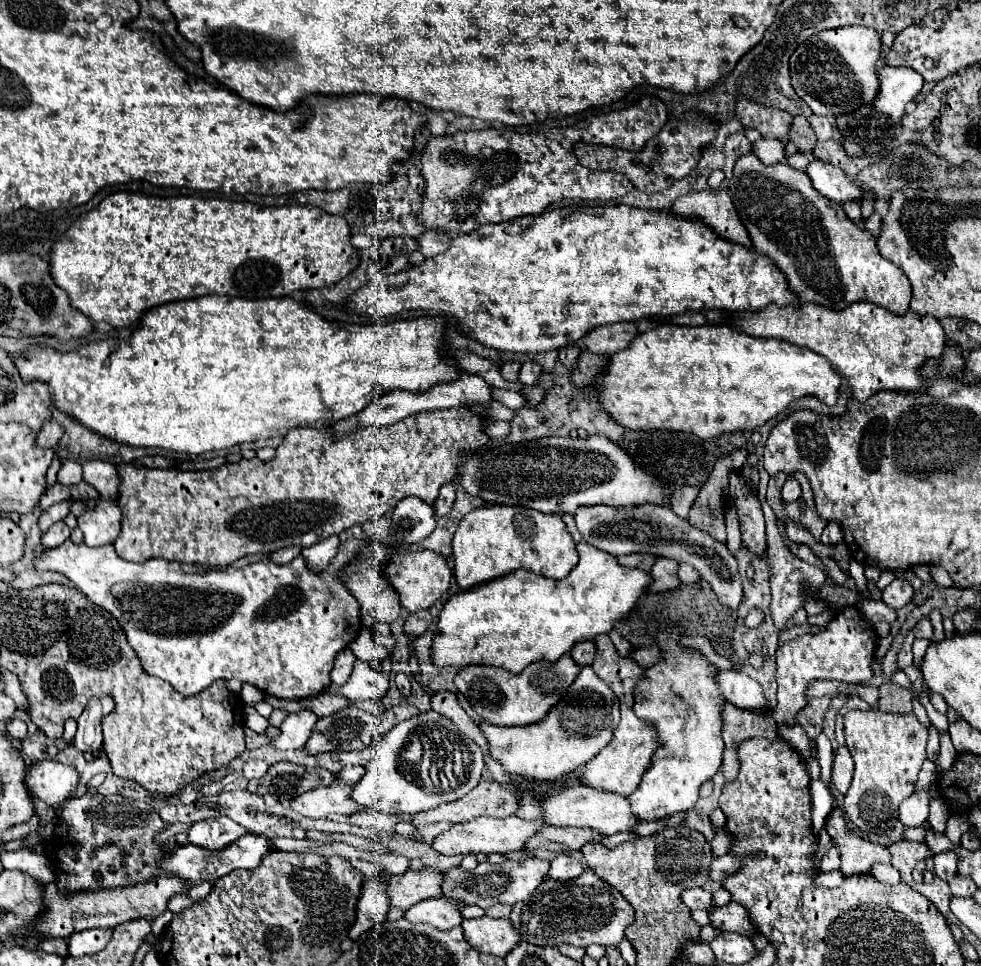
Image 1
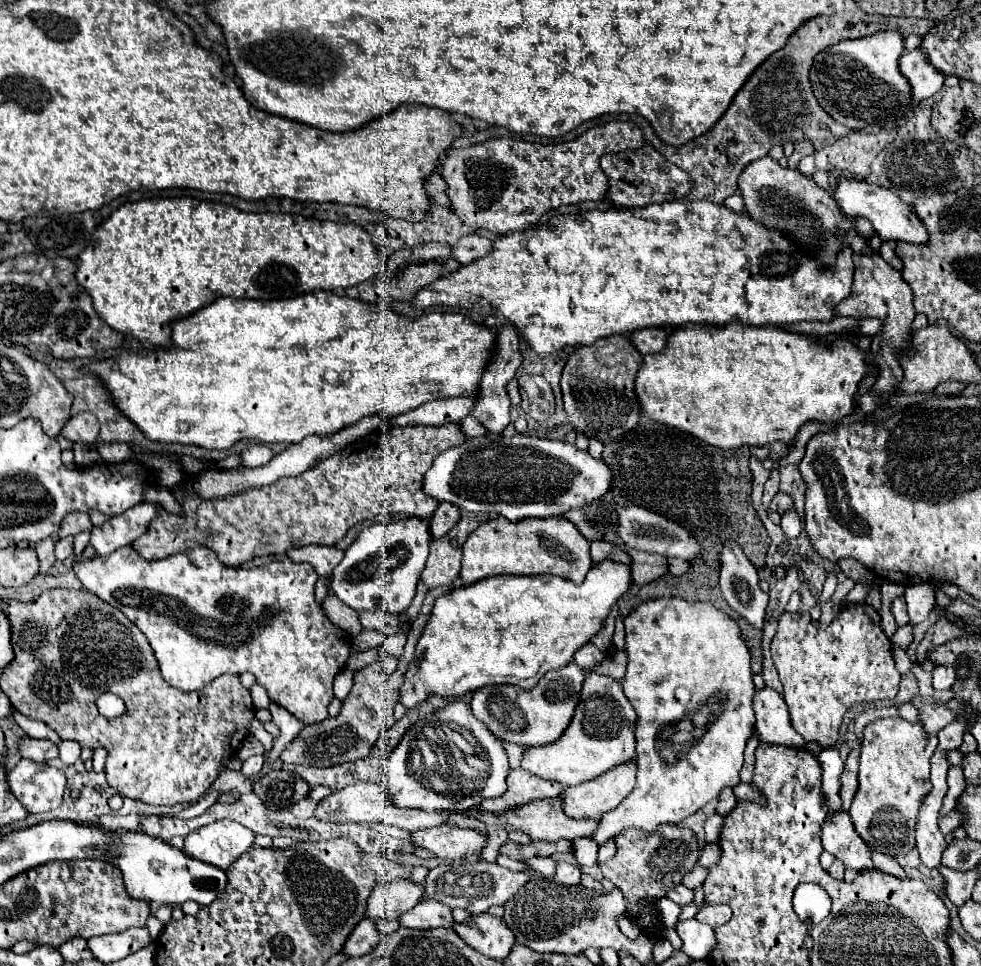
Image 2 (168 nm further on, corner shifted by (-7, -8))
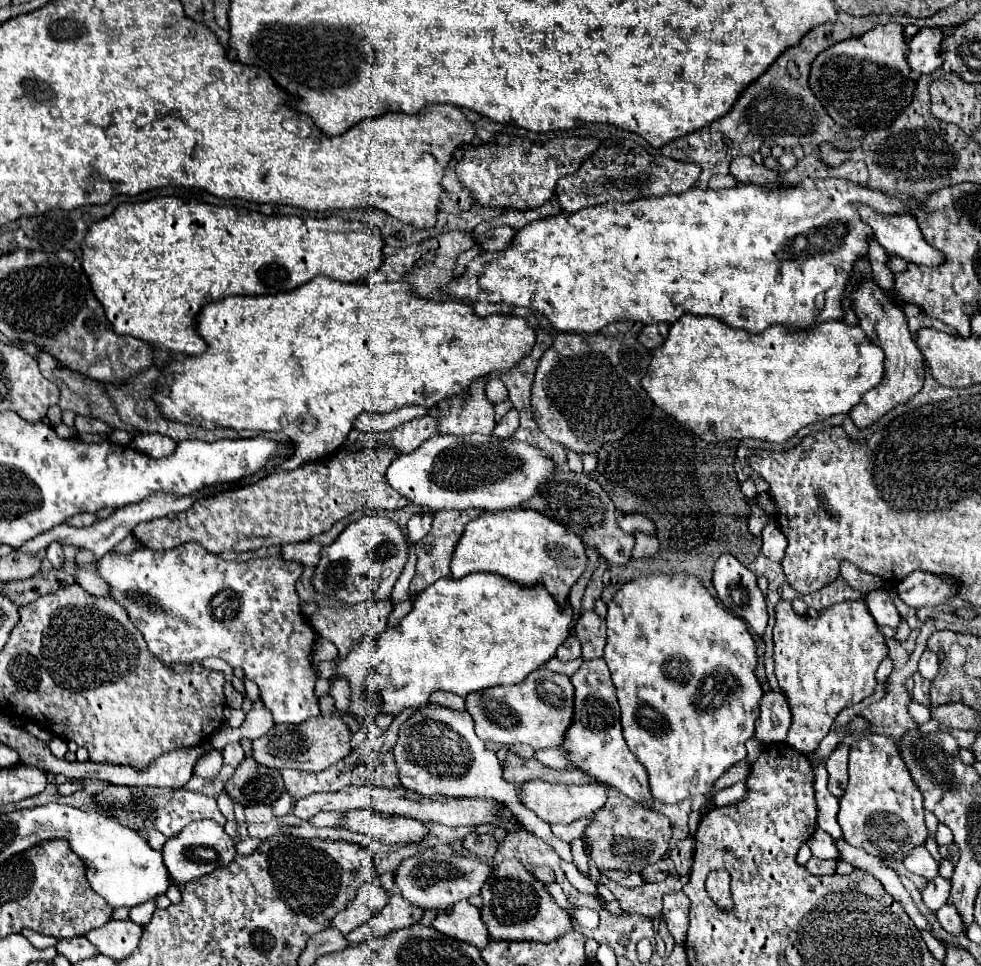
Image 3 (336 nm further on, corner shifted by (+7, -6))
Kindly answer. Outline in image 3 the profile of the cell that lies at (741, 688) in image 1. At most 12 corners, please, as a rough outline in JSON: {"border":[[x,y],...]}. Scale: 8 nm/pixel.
{"border":[[764,692],[754,738],[784,742],[792,714],[782,692]]}

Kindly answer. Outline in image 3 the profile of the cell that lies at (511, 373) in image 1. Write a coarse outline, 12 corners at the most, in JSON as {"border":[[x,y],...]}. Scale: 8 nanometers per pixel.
{"border":[[490,378],[486,396],[494,404],[508,398],[506,386],[500,378]]}

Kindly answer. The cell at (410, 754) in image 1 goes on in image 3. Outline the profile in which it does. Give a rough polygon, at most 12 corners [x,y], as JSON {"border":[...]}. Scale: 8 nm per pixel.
{"border":[[468,712],[402,726],[394,760],[420,796],[520,804]]}

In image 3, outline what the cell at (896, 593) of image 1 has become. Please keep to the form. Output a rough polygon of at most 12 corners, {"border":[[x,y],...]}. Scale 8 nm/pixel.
{"border":[[888,586],[866,596],[878,626],[898,626],[900,614]]}

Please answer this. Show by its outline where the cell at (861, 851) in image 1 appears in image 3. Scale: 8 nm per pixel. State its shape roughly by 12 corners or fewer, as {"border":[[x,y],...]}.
{"border":[[822,828],[808,840],[820,860],[840,860],[836,840]]}

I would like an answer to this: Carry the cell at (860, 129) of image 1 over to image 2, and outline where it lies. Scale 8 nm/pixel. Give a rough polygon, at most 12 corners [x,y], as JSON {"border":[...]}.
{"border":[[922,48],[904,52],[900,70],[916,102],[942,88],[942,72],[926,64]]}

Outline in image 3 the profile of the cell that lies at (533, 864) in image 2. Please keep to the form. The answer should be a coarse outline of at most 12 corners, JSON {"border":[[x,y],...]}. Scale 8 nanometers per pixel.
{"border":[[561,861],[569,882],[581,893],[598,893],[572,862]]}

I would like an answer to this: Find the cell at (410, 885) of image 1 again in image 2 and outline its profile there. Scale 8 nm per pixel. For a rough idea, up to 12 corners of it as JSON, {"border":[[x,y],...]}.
{"border":[[406,880],[378,884],[366,918],[398,920],[424,896]]}

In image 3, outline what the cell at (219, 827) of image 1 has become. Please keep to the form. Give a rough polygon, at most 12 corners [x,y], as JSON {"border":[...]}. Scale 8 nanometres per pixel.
{"border":[[196,820],[166,840],[164,864],[180,886],[226,866],[234,840]]}

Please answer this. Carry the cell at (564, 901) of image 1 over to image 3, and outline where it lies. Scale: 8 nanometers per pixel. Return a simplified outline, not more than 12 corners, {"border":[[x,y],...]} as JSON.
{"border":[[518,860],[480,892],[494,940],[554,942],[572,930]]}

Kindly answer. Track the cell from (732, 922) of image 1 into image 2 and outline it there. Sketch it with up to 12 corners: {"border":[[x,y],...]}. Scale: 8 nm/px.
{"border":[[702,904],[696,920],[722,926],[730,920],[732,912],[726,904]]}

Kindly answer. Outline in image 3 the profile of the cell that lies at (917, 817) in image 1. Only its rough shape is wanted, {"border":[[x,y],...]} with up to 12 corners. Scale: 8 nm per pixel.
{"border":[[920,844],[904,866],[928,880],[938,874],[938,862]]}

